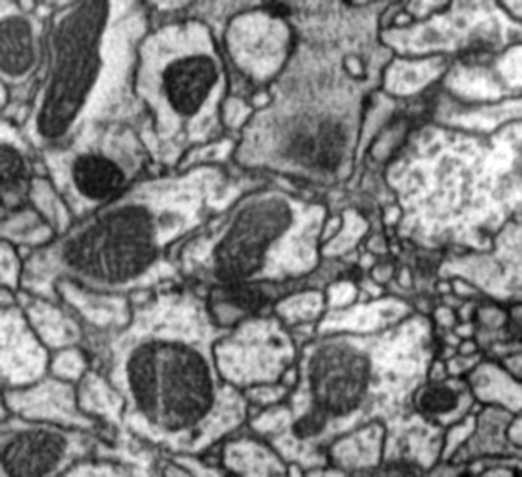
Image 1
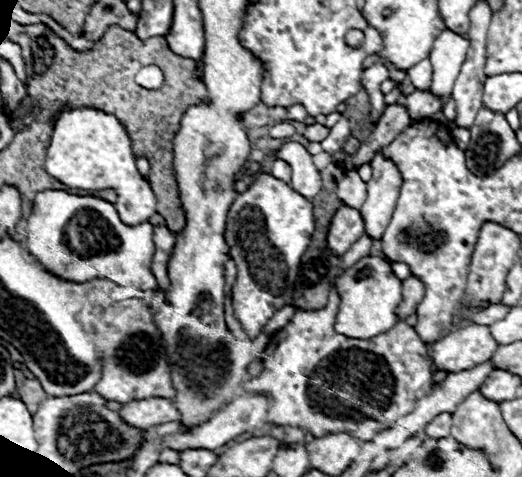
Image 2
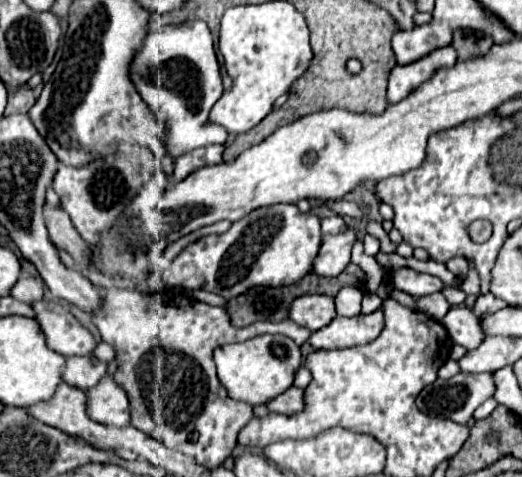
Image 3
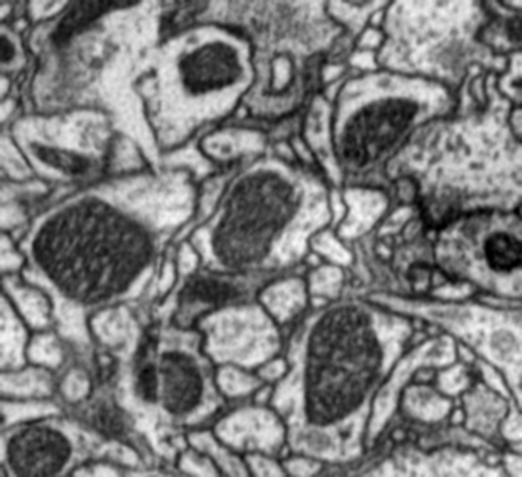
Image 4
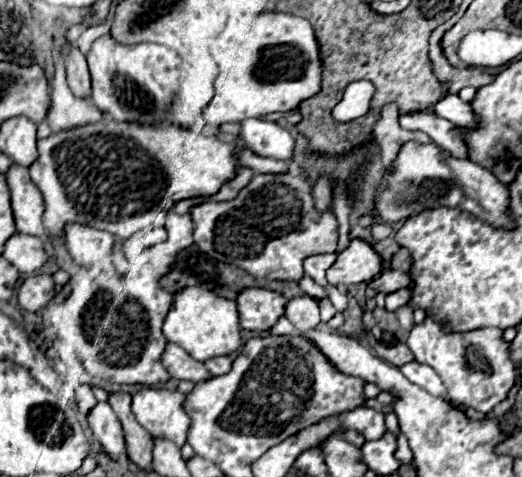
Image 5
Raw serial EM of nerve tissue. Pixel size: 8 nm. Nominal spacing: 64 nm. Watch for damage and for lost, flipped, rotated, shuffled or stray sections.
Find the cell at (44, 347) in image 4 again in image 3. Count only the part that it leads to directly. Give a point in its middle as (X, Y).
(86, 373)

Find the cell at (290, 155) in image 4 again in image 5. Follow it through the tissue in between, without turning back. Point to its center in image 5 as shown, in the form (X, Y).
(322, 192)

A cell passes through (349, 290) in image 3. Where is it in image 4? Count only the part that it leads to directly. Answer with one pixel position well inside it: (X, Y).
(328, 280)

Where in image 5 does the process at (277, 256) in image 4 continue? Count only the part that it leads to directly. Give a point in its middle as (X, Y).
(271, 227)

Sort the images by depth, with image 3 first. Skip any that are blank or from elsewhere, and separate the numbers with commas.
3, 2, 1, 5, 4

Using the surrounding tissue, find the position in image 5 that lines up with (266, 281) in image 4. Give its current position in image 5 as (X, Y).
(247, 279)

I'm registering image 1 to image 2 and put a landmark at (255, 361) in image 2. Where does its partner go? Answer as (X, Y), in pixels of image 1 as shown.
(149, 289)

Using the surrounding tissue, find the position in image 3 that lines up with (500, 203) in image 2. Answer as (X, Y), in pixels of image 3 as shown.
(401, 435)

